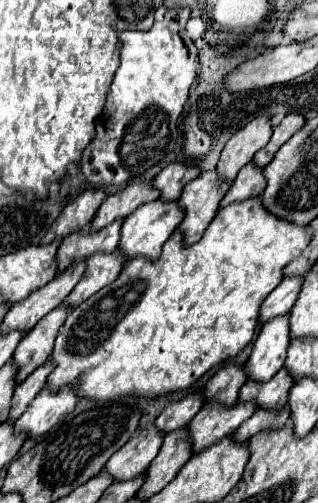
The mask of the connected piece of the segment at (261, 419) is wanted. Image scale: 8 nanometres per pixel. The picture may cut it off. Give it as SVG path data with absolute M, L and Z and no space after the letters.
M287 407L283 411L279 411L279 413L275 413L275 411L271 413L271 411L261 409L261 411L255 411L255 415L249 417L231 437L237 443L247 443L253 435L257 435L257 433L261 433L265 429L281 429L287 423L289 423L289 409Z

